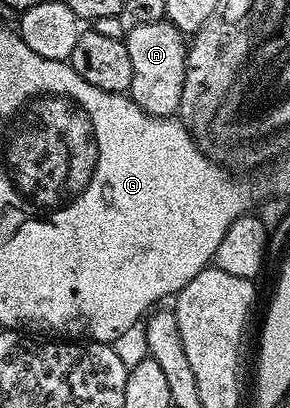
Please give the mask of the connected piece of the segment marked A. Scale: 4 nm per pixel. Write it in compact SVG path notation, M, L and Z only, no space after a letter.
M166 19L148 24L132 23L125 32L129 62L133 62L133 82L129 93L131 101L149 116L170 117L178 113L181 86L185 82L187 45L184 33Z

